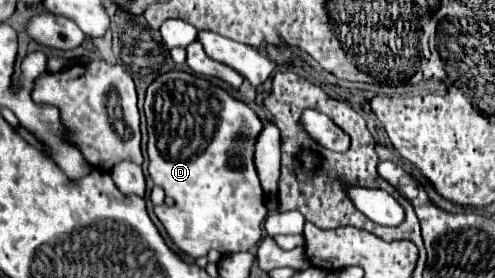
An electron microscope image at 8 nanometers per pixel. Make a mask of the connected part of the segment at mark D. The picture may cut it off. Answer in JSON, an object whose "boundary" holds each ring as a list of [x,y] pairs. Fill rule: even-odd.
{"boundary":[[[168,71],[150,83],[144,113],[148,121],[150,177],[174,199],[174,207],[165,203],[157,205],[154,213],[172,243],[192,259],[206,257],[212,249],[226,255],[250,251],[258,245],[266,217],[264,195],[274,197],[278,191],[278,127],[266,123],[262,129],[260,119],[248,105],[236,101],[224,89],[184,71]],[[165,207],[170,207],[170,213],[163,213]]]}

